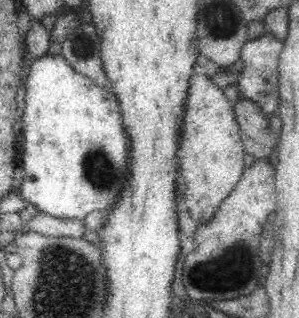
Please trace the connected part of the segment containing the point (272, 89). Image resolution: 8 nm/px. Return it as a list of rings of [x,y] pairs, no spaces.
[[[265,32],[264,35],[245,42],[242,46],[240,59],[242,60],[242,73],[239,74],[237,89],[245,99],[253,101],[268,118],[275,116],[278,106],[281,104],[279,96],[279,57],[283,42],[272,33]]]

